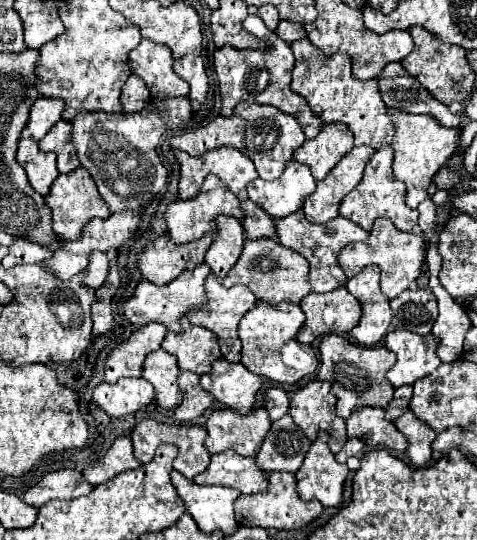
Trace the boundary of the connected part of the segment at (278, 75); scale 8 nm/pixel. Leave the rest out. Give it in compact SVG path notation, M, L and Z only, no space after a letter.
M279 37L273 41L267 41L267 47L263 51L253 51L253 49L237 51L237 49L225 45L215 51L213 59L215 59L213 67L219 77L221 99L223 99L221 115L231 115L239 101L267 103L267 105L275 105L283 113L297 117L307 139L313 139L321 131L323 121L309 109L307 101L301 95L291 91L291 71L295 67L295 57L293 57L291 47L285 45L285 41L281 41Z

